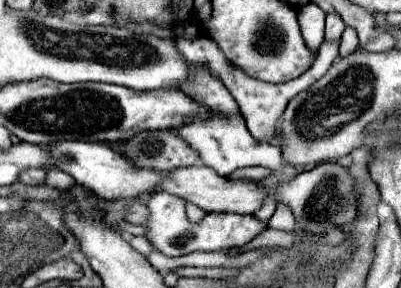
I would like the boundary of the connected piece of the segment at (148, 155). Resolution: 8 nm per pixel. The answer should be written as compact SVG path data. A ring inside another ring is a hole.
M142 131L126 141L126 157L138 167L178 169L198 163L198 153L188 149L180 137L170 131Z

